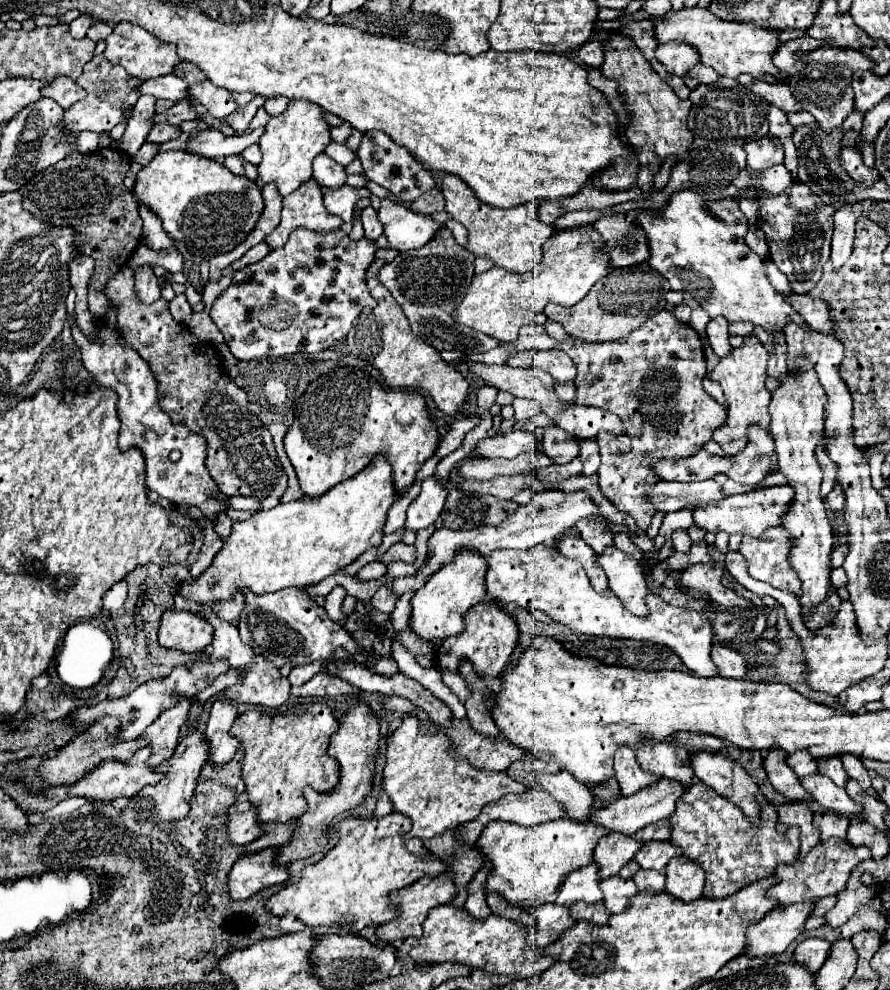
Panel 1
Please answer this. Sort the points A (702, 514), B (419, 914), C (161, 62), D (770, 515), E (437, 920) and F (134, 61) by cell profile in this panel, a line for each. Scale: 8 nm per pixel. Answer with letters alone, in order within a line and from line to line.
A D
B
C F
E

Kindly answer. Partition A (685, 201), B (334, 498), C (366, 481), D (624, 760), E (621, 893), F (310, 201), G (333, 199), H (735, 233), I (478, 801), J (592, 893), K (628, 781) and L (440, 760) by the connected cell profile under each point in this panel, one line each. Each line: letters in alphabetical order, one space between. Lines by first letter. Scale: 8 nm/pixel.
A H
B C
D K
E
F
G
I L
J

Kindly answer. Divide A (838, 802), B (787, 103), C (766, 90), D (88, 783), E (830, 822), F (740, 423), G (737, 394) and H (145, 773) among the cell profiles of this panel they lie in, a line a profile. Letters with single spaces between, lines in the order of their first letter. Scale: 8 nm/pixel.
A
B C
D H
E
F G

